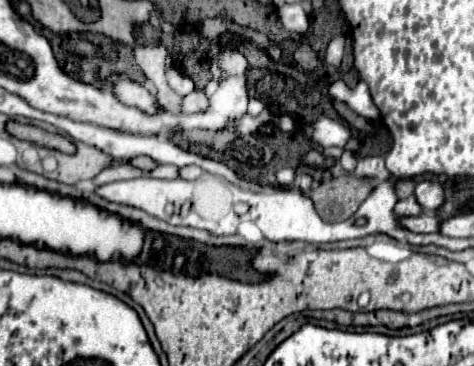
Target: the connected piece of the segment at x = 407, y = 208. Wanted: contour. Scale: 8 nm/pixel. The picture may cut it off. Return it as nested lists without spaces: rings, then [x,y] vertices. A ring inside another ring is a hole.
[[[412,194],[412,196],[408,196],[406,200],[400,200],[398,204],[396,204],[396,214],[400,216],[400,218],[408,218],[408,216],[420,216],[424,210],[420,208],[420,204],[416,202],[416,196]]]

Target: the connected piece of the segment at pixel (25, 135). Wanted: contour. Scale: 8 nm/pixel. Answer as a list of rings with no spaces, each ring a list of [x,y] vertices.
[[[8,122],[6,124],[6,130],[20,138],[20,140],[26,140],[26,142],[34,142],[38,146],[44,146],[44,148],[54,148],[54,150],[60,150],[60,152],[66,152],[66,154],[74,154],[76,148],[70,140],[66,140],[64,136],[60,134],[50,134],[42,128],[36,128],[36,126],[30,126],[30,124],[18,124],[18,122]]]

